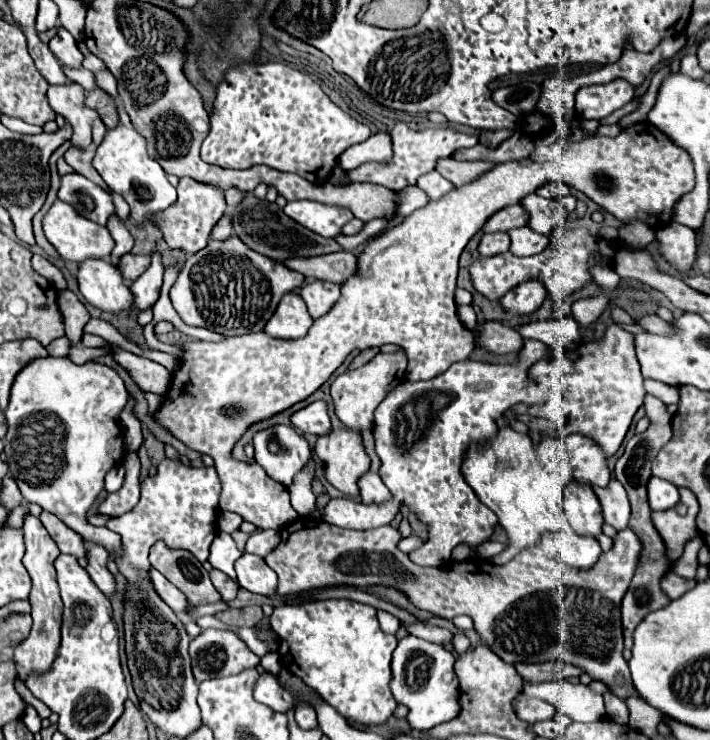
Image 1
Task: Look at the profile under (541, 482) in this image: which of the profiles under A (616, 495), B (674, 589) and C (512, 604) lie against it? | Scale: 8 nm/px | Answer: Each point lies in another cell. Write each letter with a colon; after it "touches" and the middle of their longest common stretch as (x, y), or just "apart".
A: apart
B: apart
C: touches (514, 557)

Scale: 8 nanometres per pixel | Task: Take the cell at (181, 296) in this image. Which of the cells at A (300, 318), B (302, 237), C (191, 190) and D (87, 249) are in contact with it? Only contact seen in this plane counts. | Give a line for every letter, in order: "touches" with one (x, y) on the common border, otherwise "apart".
A: touches (276, 307)
B: touches (256, 250)
C: touches (201, 248)
D: apart

